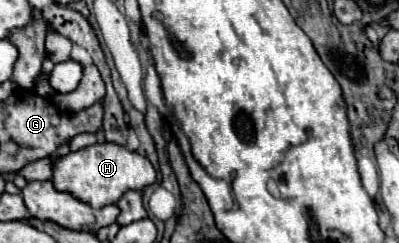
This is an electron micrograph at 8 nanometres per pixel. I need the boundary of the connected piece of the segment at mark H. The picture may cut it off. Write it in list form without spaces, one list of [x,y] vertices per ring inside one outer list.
[[[96,143],[78,151],[70,151],[64,157],[52,159],[52,177],[50,183],[54,189],[70,193],[78,201],[100,209],[110,203],[118,203],[118,199],[128,189],[144,189],[156,181],[156,171],[152,163],[140,153],[132,153],[116,143]]]

